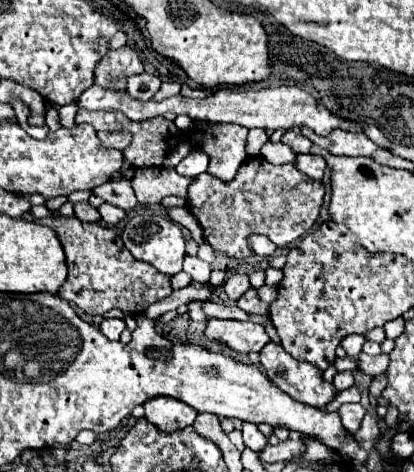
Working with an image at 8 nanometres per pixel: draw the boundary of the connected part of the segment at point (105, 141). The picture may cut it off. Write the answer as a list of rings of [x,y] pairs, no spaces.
[[[97,132],[101,144],[105,148],[117,148],[117,150],[123,150],[129,146],[131,142],[131,134],[129,132]]]

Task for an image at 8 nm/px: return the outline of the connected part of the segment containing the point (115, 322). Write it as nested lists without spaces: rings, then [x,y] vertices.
[[[105,318],[101,324],[99,324],[99,330],[109,338],[109,340],[119,340],[119,334],[125,330],[125,320],[121,318]]]

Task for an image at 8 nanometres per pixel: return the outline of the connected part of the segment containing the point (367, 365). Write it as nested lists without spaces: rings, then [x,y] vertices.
[[[361,354],[359,356],[359,368],[369,374],[371,378],[379,376],[381,372],[387,370],[387,364],[389,364],[389,356],[387,354],[379,354],[379,356],[367,356],[367,354]]]

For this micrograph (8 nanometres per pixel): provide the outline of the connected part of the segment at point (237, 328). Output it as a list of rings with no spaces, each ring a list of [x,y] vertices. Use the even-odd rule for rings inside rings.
[[[209,318],[203,338],[209,342],[223,342],[227,348],[243,354],[259,352],[269,342],[269,336],[261,324],[221,318]]]

